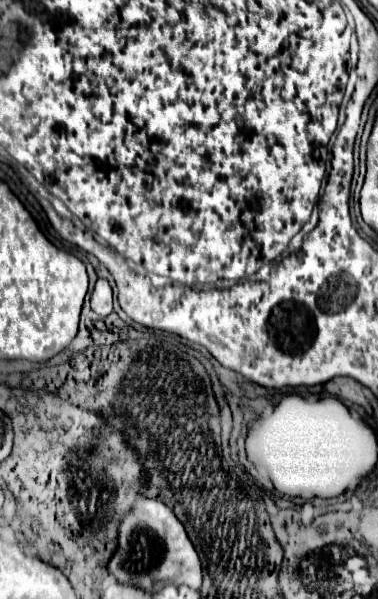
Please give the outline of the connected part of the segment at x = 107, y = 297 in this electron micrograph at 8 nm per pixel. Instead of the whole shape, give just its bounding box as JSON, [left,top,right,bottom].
[90,279,112,317]

